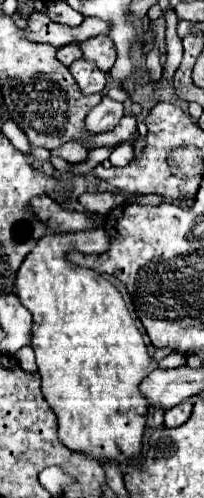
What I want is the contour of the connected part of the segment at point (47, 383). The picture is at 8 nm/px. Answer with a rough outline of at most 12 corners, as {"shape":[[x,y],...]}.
{"shape":[[104,228],[46,234],[20,264],[58,440],[136,464],[152,360],[120,292],[66,260]]}

